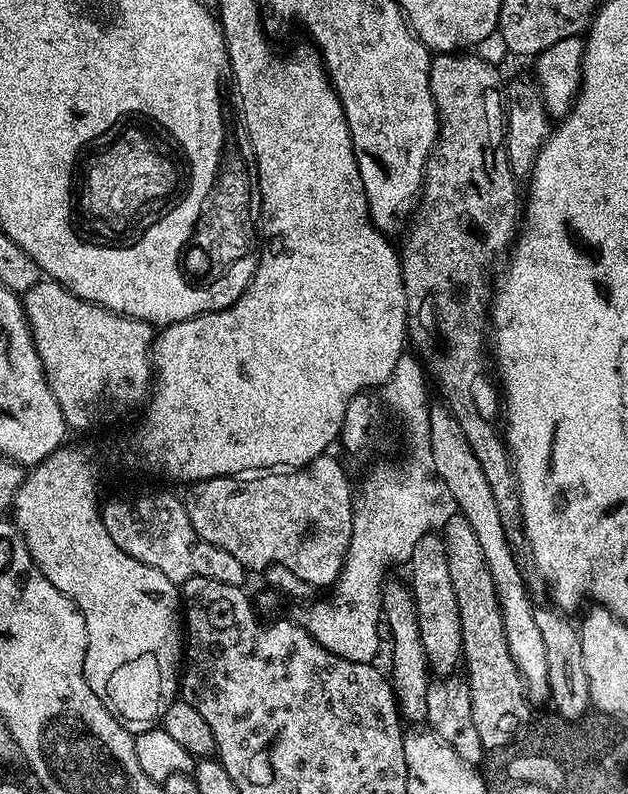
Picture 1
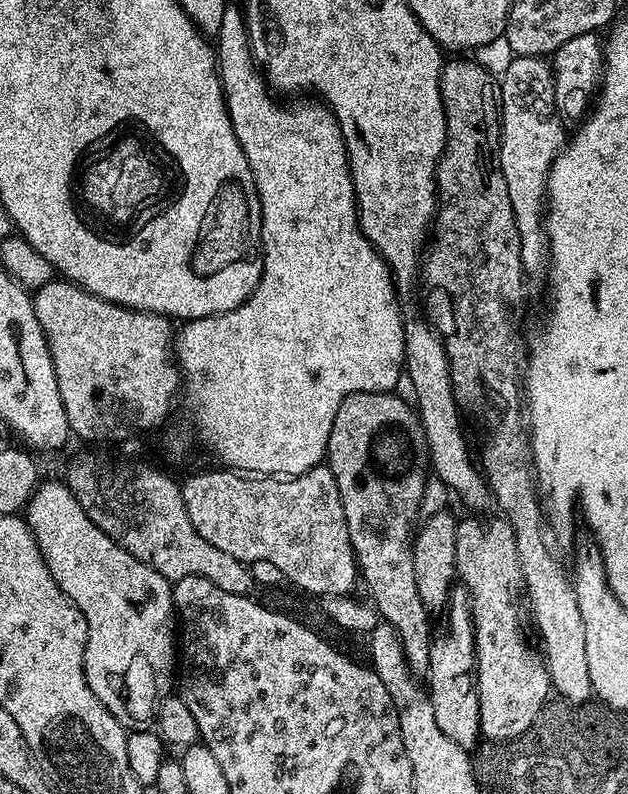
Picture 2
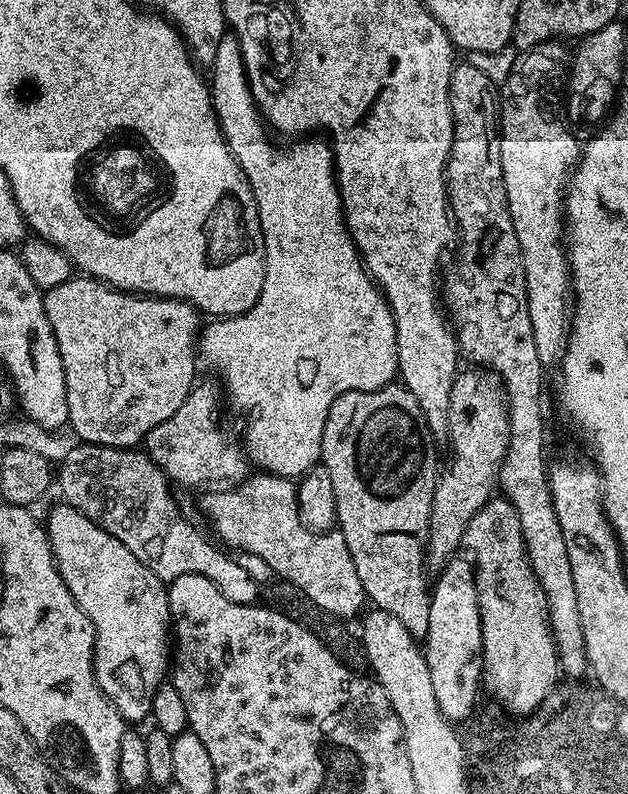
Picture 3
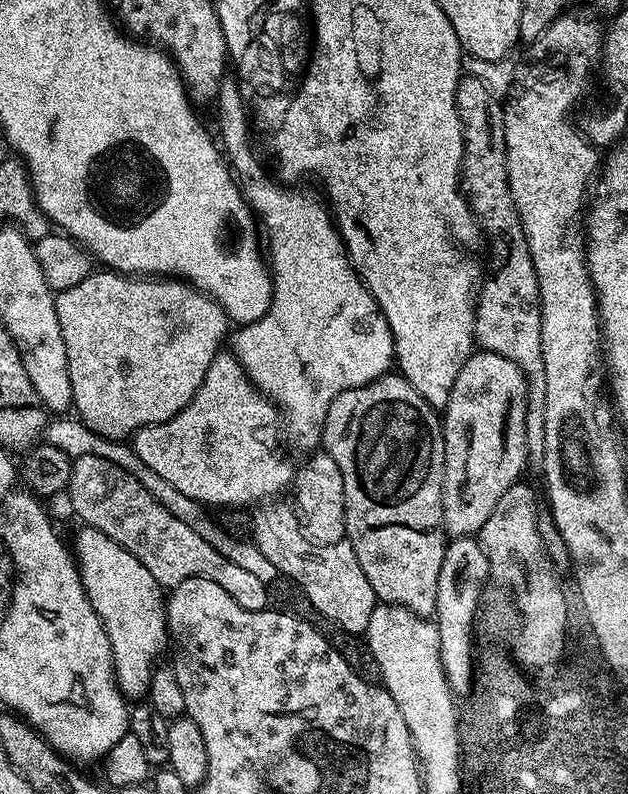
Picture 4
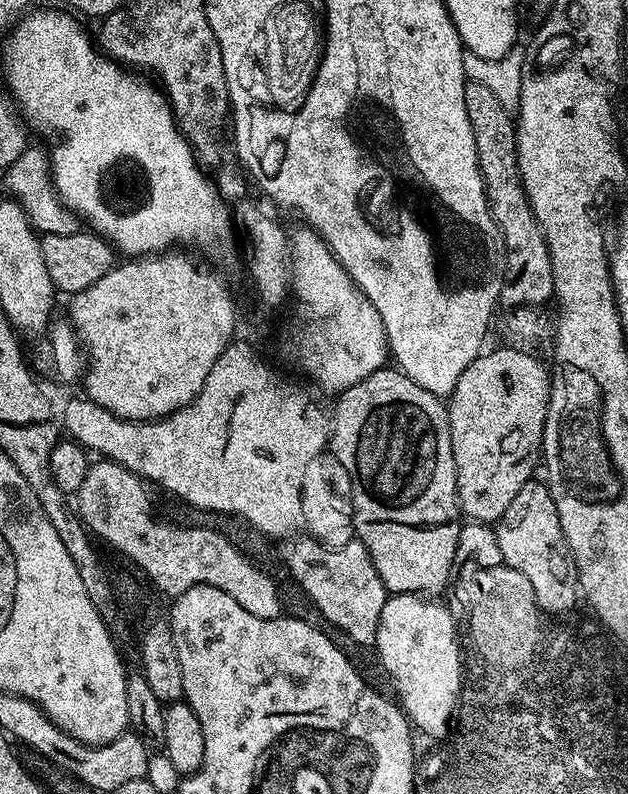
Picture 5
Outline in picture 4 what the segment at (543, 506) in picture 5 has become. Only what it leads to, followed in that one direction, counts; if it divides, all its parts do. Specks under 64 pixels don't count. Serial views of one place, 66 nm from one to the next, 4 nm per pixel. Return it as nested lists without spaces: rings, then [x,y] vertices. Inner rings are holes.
[[[517,482],[506,490],[506,494],[502,494],[498,506],[494,506],[494,514],[490,514],[481,526],[478,539],[488,556],[491,571],[497,572],[506,583],[516,584],[516,604],[520,607],[520,620],[524,625],[510,652],[517,665],[530,674],[535,668],[548,667],[560,652],[561,635],[566,626],[564,608],[570,600],[564,596],[563,586],[556,581],[557,573],[544,550],[536,496],[524,483]]]

